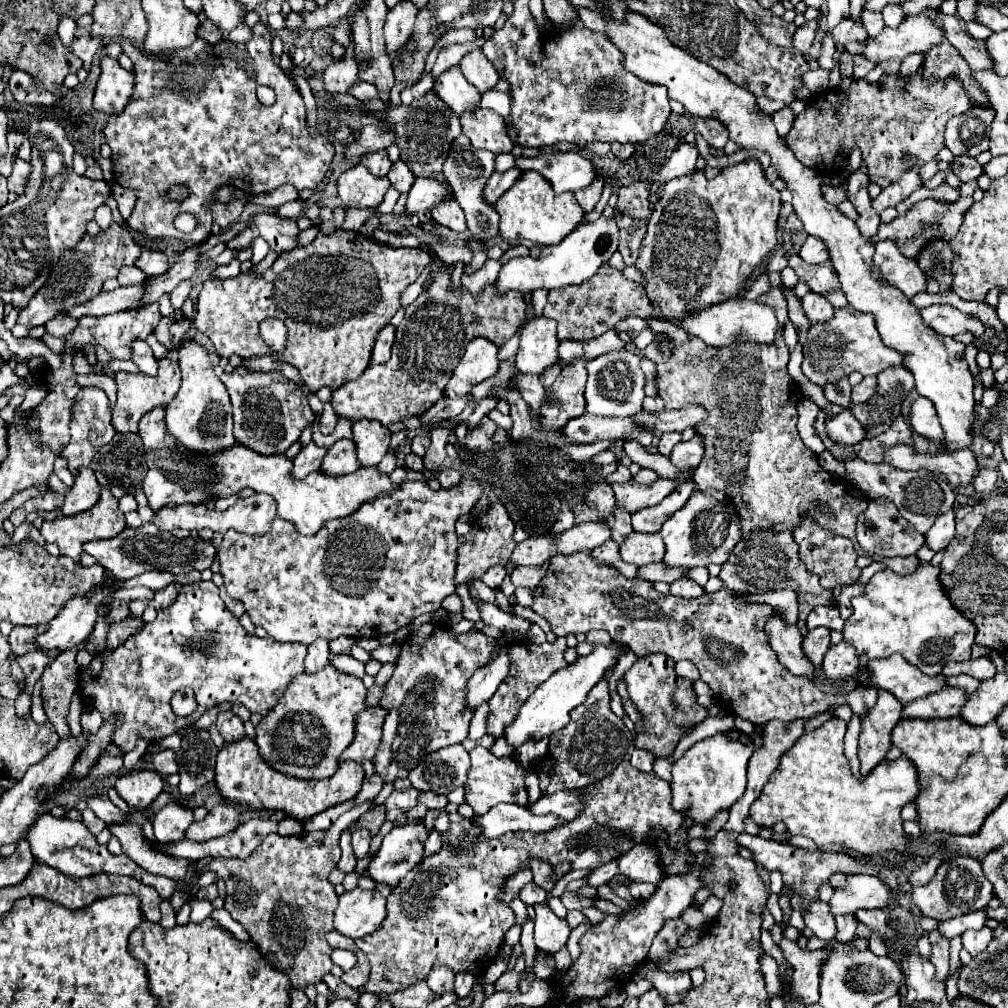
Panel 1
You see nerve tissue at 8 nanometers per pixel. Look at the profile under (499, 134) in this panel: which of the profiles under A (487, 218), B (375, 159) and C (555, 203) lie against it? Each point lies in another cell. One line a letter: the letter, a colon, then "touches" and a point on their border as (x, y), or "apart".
A: touches (477, 148)
B: apart
C: apart

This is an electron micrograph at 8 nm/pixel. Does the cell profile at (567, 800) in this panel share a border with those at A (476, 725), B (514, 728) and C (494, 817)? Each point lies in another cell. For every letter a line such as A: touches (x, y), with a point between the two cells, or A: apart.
A: apart
B: apart
C: touches (546, 814)

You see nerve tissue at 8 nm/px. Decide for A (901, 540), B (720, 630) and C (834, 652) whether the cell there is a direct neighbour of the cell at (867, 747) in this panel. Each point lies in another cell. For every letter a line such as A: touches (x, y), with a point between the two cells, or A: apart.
A: apart
B: touches (875, 702)
C: apart

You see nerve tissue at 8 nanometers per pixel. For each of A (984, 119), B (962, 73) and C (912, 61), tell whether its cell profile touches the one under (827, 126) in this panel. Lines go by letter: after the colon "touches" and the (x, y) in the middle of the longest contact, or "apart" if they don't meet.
A: touches (959, 115)
B: touches (958, 81)
C: touches (909, 73)

